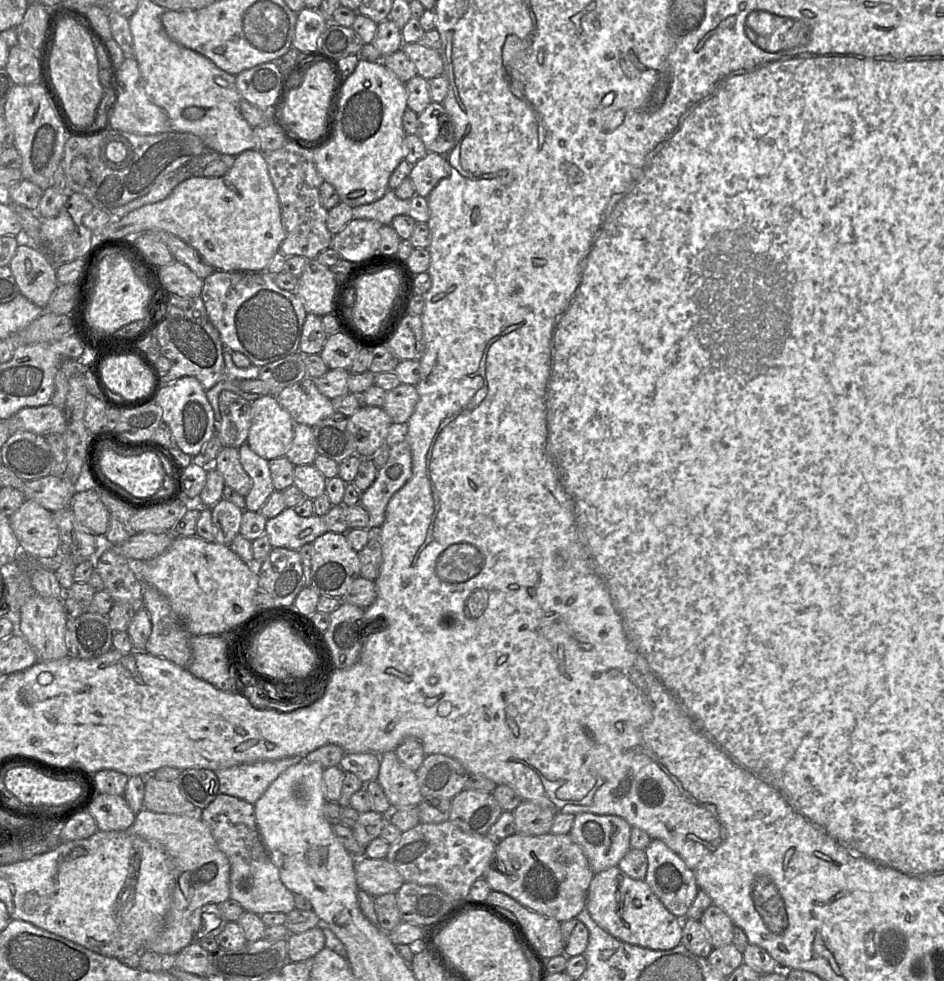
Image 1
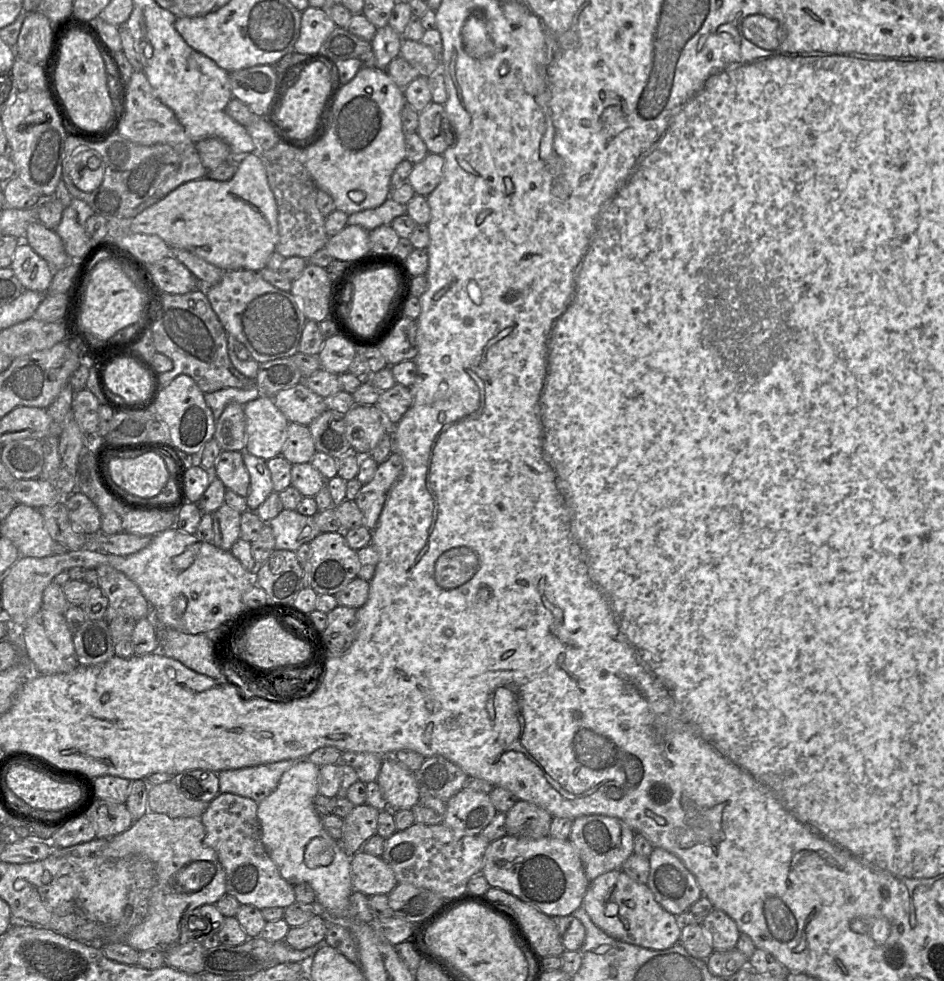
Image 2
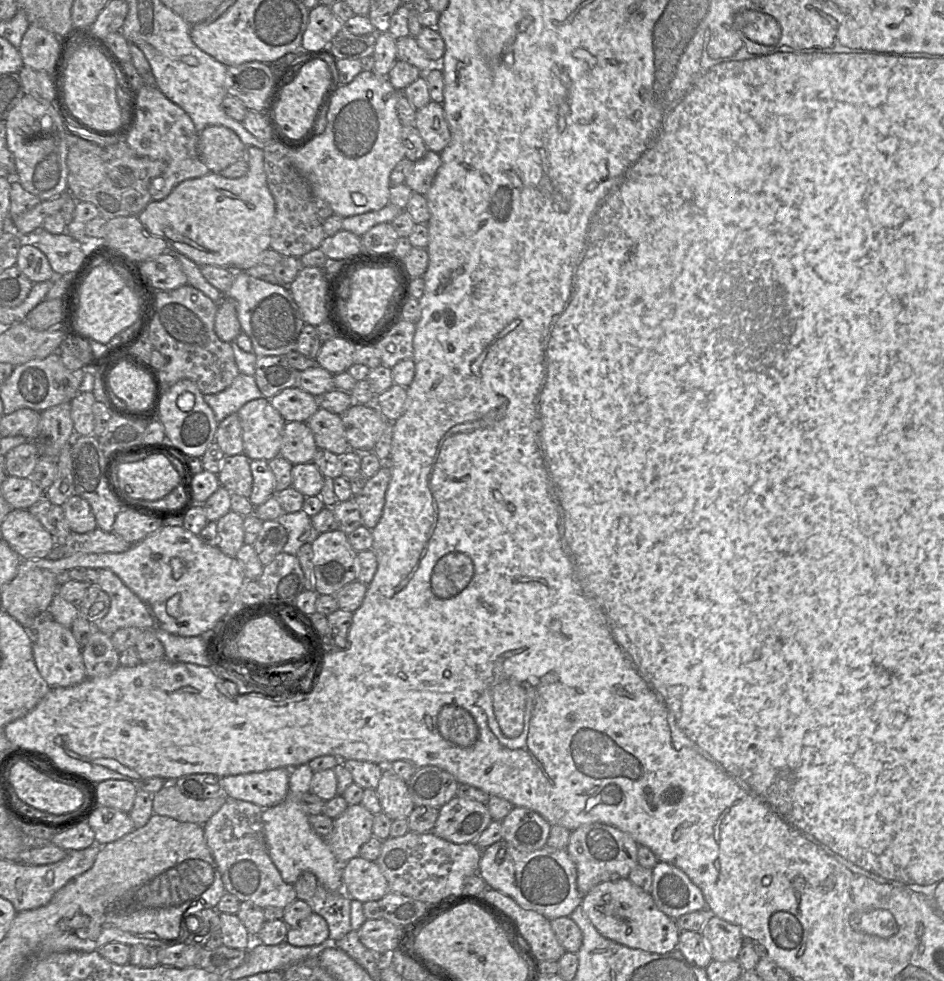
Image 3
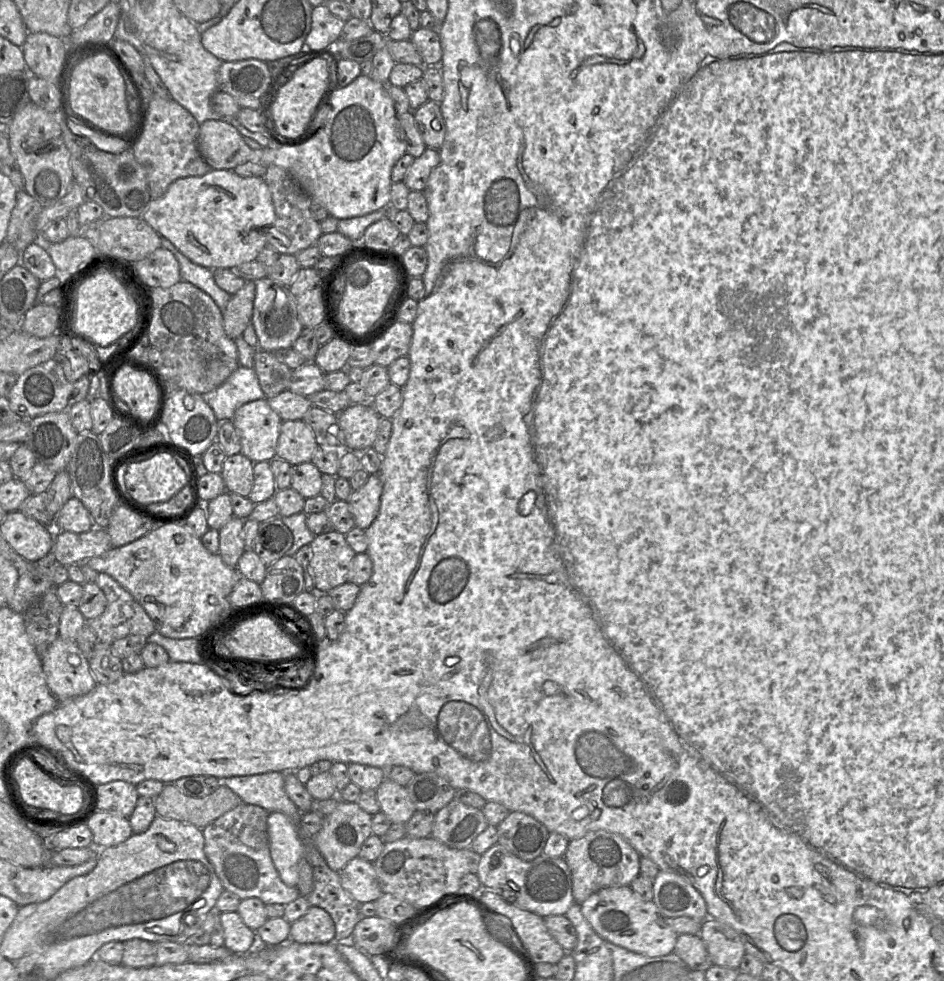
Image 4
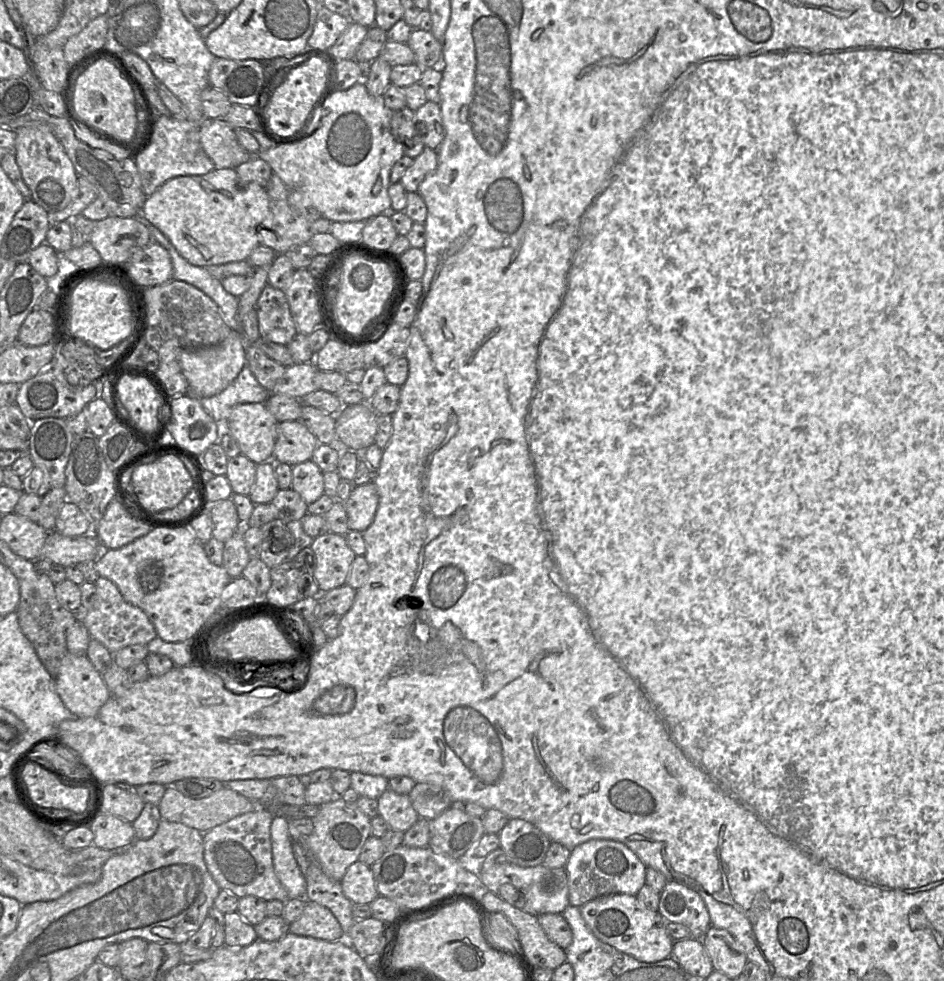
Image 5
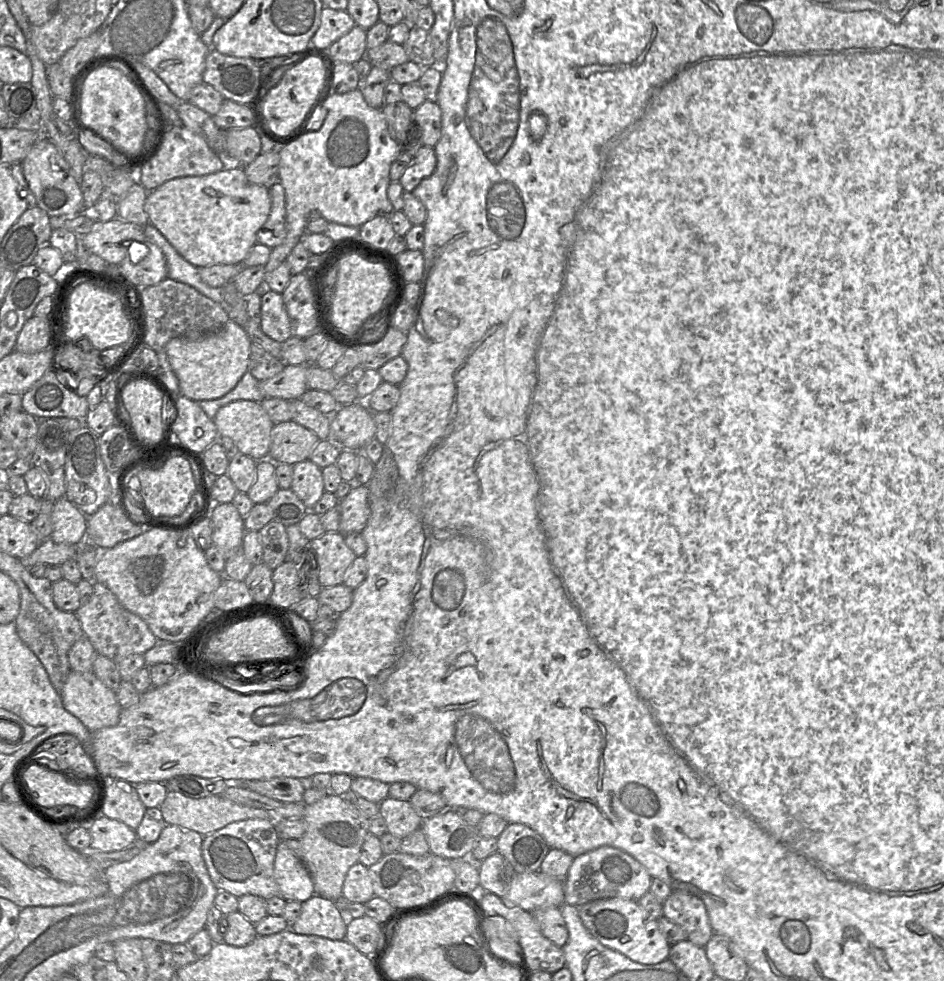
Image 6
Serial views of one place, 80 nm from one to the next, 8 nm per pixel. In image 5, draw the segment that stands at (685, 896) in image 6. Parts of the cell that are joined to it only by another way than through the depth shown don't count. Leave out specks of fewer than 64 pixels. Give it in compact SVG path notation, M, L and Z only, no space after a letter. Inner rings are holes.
M668 880L660 892L658 911L666 922L686 925L694 938L702 939L712 926L710 914L700 894L675 880Z

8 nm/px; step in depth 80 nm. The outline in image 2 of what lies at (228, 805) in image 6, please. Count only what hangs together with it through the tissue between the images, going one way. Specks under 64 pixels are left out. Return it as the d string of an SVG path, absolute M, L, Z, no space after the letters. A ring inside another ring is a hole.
M173 782L149 787L148 810L170 818L195 817L201 819L209 803L186 797Z

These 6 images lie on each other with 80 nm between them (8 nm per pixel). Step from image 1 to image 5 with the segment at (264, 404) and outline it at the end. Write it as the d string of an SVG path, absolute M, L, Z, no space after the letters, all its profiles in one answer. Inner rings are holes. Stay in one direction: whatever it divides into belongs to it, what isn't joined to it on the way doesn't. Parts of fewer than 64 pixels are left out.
M265 403L234 406L223 424L236 440L240 452L256 464L272 460L278 421Z

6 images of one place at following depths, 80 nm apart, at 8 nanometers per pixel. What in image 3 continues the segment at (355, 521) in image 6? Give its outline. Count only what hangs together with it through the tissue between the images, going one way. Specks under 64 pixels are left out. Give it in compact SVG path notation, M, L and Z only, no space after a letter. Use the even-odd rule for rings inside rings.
M383 464L375 475L367 479L362 491L351 498L359 508L362 526L369 530L376 527L382 516L389 482L390 468Z

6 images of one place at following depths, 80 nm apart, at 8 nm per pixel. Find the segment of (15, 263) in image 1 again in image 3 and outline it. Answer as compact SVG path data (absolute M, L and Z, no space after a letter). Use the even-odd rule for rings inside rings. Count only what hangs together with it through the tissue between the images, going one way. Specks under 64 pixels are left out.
M22 245L15 265L34 284L54 279L52 269L46 255L35 245Z

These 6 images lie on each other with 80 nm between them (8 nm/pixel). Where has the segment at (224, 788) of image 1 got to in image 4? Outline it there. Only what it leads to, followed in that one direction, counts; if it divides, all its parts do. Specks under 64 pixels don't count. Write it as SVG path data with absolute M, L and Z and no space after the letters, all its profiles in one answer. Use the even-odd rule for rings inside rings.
M266 772L262 774L248 775L248 776L233 776L228 778L220 778L220 786L225 785L234 791L242 800L243 803L252 804L262 807L271 812L282 812L290 818L294 826L301 825L301 812L294 802L287 795L284 788L283 772Z

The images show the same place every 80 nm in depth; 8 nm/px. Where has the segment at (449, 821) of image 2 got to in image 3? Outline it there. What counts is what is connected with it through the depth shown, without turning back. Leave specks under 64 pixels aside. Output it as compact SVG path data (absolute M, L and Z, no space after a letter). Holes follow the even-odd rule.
M455 796L439 809L431 832L456 844L474 843L491 821L485 804Z

